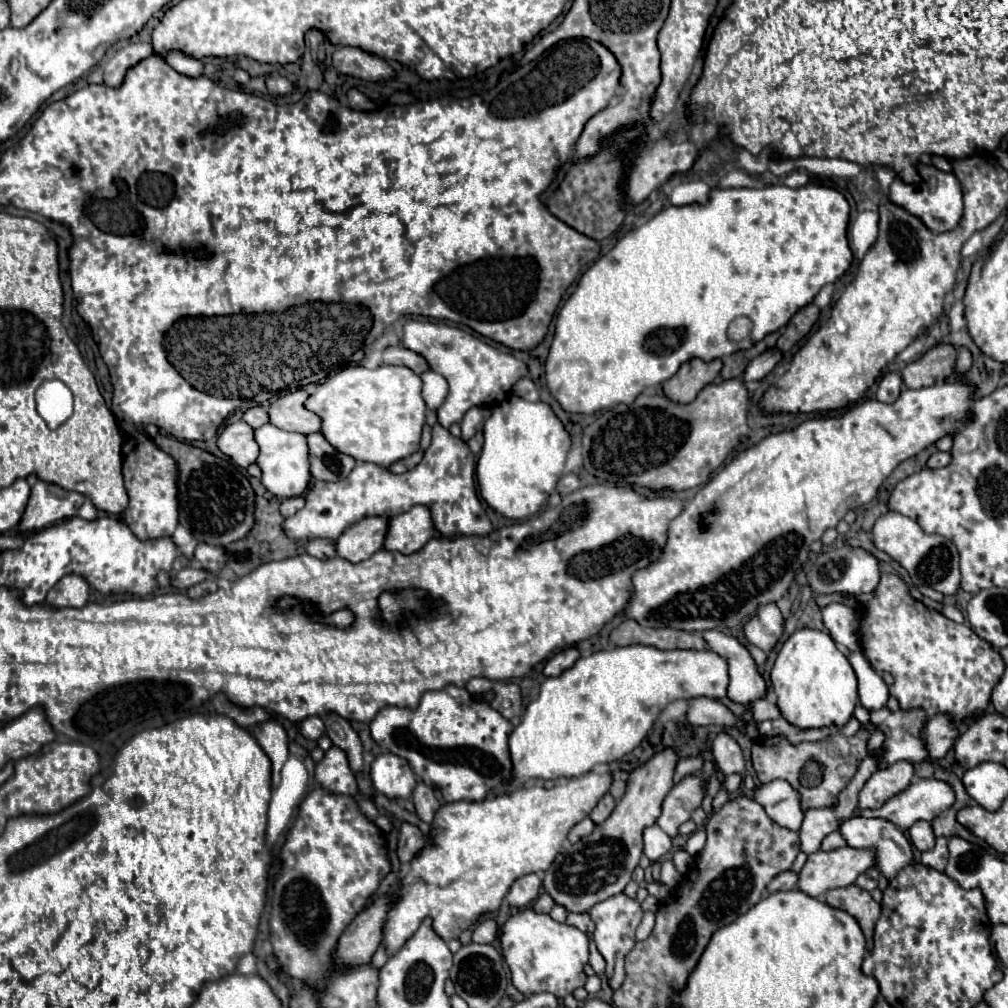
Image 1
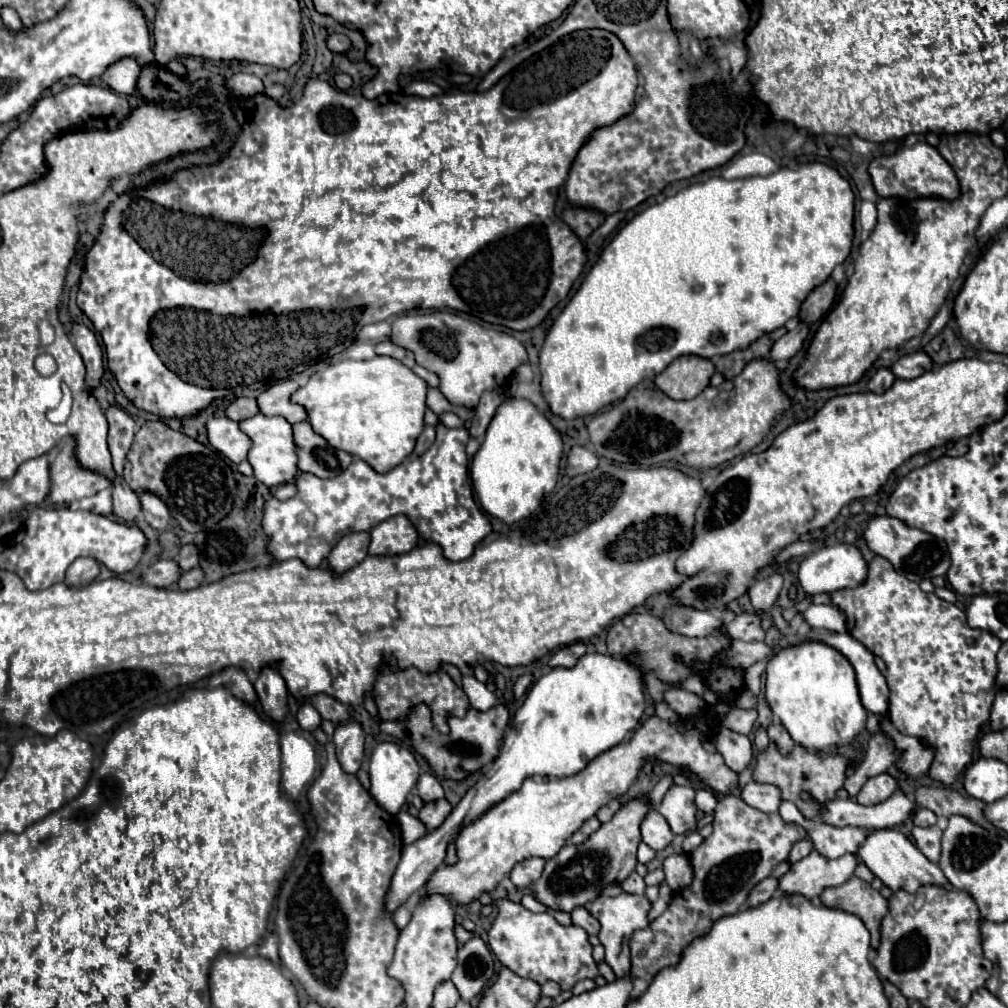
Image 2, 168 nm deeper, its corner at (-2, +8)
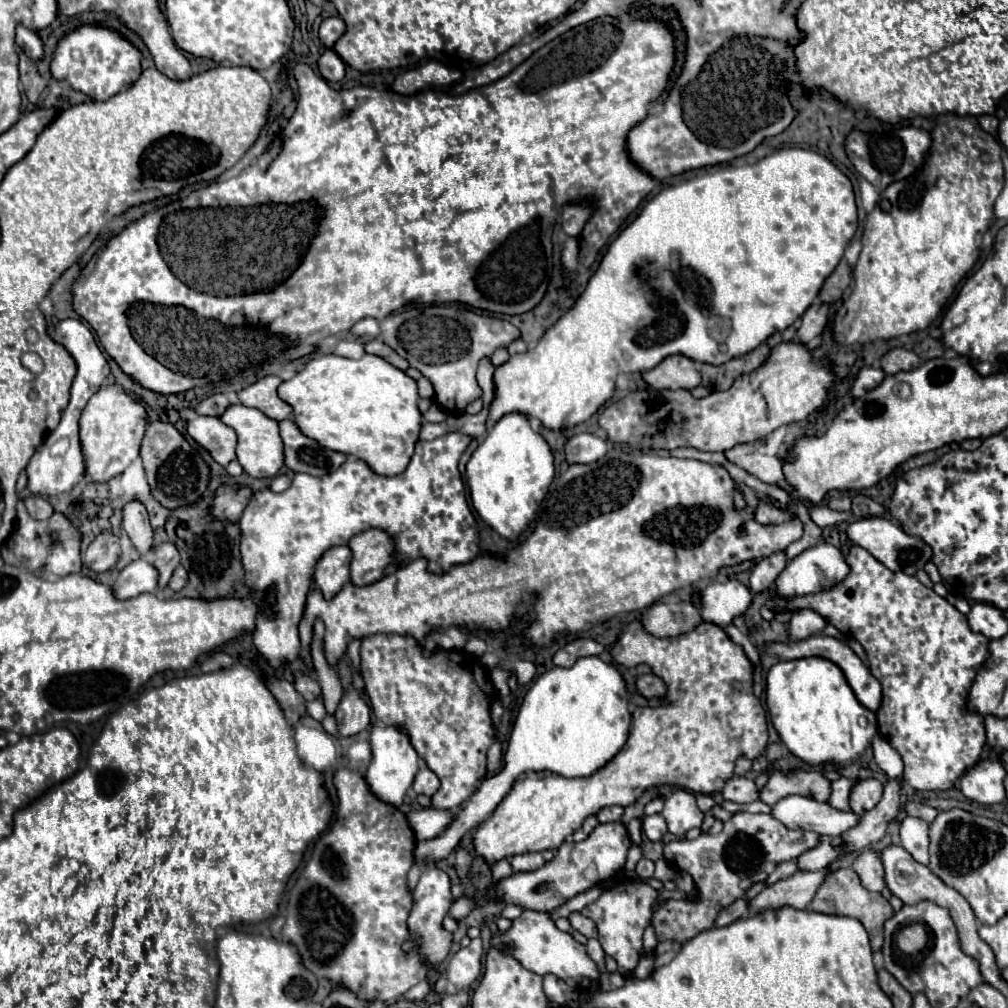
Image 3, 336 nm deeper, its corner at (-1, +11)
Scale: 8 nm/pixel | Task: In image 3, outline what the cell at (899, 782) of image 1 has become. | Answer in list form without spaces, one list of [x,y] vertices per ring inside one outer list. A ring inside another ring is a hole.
[[[863,779],[857,781],[849,795],[849,805],[855,815],[863,815],[865,811],[873,809],[883,795],[883,785],[877,779]]]

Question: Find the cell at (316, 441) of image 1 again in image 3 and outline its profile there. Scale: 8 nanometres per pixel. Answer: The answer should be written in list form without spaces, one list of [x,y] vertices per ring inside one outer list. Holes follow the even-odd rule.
[[[291,419],[279,421],[279,433],[283,439],[285,465],[295,473],[309,473],[315,477],[333,473],[345,463],[345,455],[321,447],[317,441],[305,437]]]

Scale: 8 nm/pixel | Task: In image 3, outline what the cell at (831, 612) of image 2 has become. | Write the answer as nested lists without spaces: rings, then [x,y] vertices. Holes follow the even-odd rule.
[[[801,609],[801,611],[795,611],[791,615],[787,631],[789,631],[791,639],[801,641],[803,637],[811,637],[811,635],[821,633],[825,629],[825,625],[827,623],[825,623],[825,619],[821,615],[817,615],[811,609]]]

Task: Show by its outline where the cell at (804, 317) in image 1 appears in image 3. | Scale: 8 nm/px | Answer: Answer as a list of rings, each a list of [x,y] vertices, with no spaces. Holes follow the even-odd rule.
[[[841,259],[841,263],[827,277],[823,289],[819,291],[819,299],[825,303],[833,303],[833,301],[843,297],[843,293],[847,291],[849,285],[851,285],[851,267],[847,265],[845,259]]]

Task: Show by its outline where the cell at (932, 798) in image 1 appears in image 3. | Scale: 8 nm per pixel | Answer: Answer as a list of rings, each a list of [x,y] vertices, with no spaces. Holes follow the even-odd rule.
[[[791,795],[783,801],[777,801],[771,807],[771,815],[783,823],[787,829],[801,829],[801,831],[815,831],[819,835],[839,835],[851,829],[859,817],[851,811],[843,813],[833,809],[827,803],[813,801],[811,797]]]

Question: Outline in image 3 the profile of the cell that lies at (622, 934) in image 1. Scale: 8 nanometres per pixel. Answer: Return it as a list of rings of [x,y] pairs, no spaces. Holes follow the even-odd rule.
[[[627,881],[627,883],[619,883],[611,889],[605,889],[603,895],[587,905],[581,915],[593,919],[597,923],[599,929],[599,941],[601,947],[607,955],[611,955],[617,965],[619,965],[619,973],[623,977],[631,977],[633,969],[637,967],[639,959],[641,959],[641,951],[643,951],[643,931],[651,921],[651,905],[657,899],[657,891],[653,887],[649,887],[647,883],[637,883],[637,881]]]

